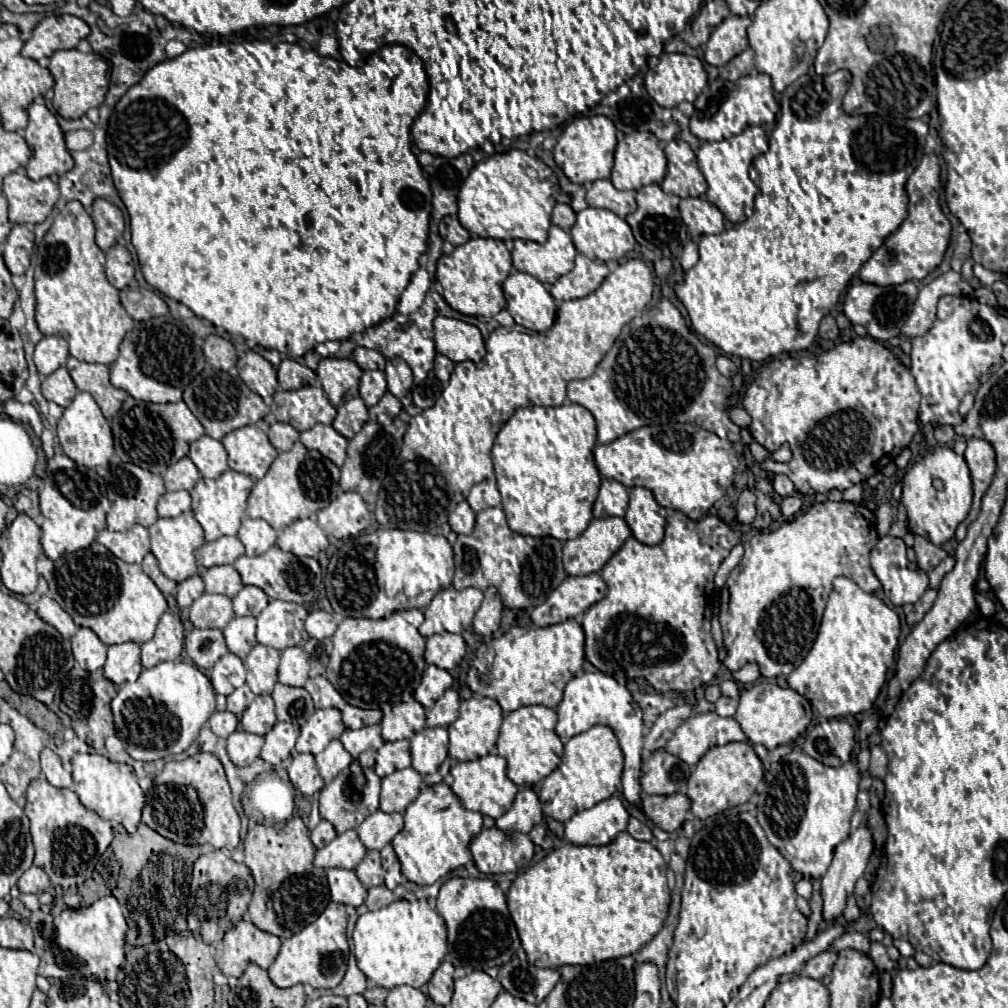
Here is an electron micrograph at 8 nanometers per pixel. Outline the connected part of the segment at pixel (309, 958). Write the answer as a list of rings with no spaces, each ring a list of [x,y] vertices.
[[[330,902],[316,922],[308,924],[294,936],[282,940],[282,948],[272,966],[268,968],[270,980],[278,988],[290,988],[294,984],[310,984],[312,988],[318,990],[336,988],[344,978],[350,954],[346,940],[346,922],[348,922],[346,906]]]

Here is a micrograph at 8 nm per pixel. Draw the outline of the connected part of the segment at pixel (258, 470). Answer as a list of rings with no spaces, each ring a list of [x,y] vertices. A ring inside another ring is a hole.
[[[258,426],[232,430],[222,438],[222,444],[228,452],[228,466],[256,480],[266,474],[278,454],[264,430],[258,430]]]

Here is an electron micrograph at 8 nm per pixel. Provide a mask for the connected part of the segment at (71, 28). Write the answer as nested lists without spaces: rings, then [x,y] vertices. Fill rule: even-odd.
[[[62,14],[62,16],[46,16],[40,20],[32,32],[32,38],[24,44],[22,56],[40,60],[44,56],[52,56],[56,50],[76,48],[76,44],[90,34],[90,28],[84,20]]]

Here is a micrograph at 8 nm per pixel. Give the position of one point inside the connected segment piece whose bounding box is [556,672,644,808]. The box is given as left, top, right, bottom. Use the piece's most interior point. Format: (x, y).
(590, 698)

